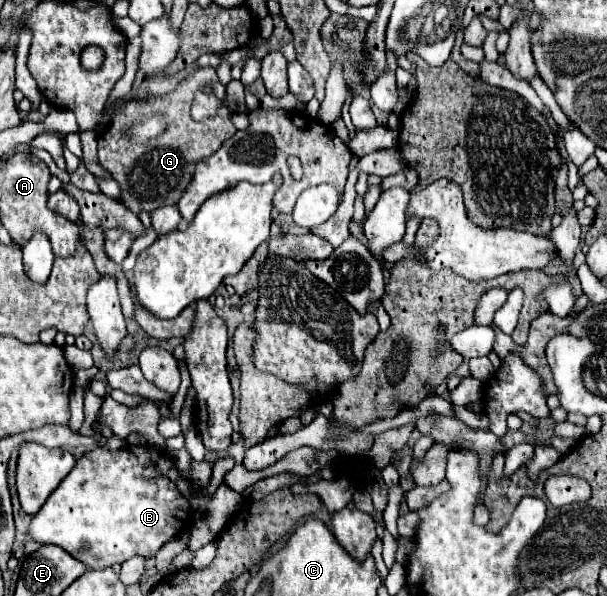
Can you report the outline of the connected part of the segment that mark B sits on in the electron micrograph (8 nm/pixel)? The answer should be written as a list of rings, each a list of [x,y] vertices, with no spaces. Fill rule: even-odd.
[[[126,446],[126,448],[120,448],[120,450],[108,450],[108,448],[94,448],[90,452],[86,452],[80,460],[76,460],[76,468],[60,482],[58,490],[54,490],[54,494],[50,494],[50,498],[46,500],[46,504],[40,508],[40,512],[32,518],[30,522],[30,528],[28,528],[28,534],[40,542],[40,544],[58,544],[60,548],[64,548],[68,554],[72,554],[76,560],[80,560],[82,564],[86,564],[88,568],[92,570],[104,570],[108,566],[116,566],[116,564],[122,564],[134,556],[142,556],[142,558],[148,558],[148,556],[154,556],[166,542],[170,542],[174,536],[178,536],[180,532],[186,532],[190,526],[192,526],[192,500],[208,486],[210,482],[210,476],[212,476],[212,464],[210,462],[192,462],[192,468],[190,468],[190,474],[182,474],[176,466],[176,462],[170,458],[170,454],[166,450],[154,450],[154,446]]]

